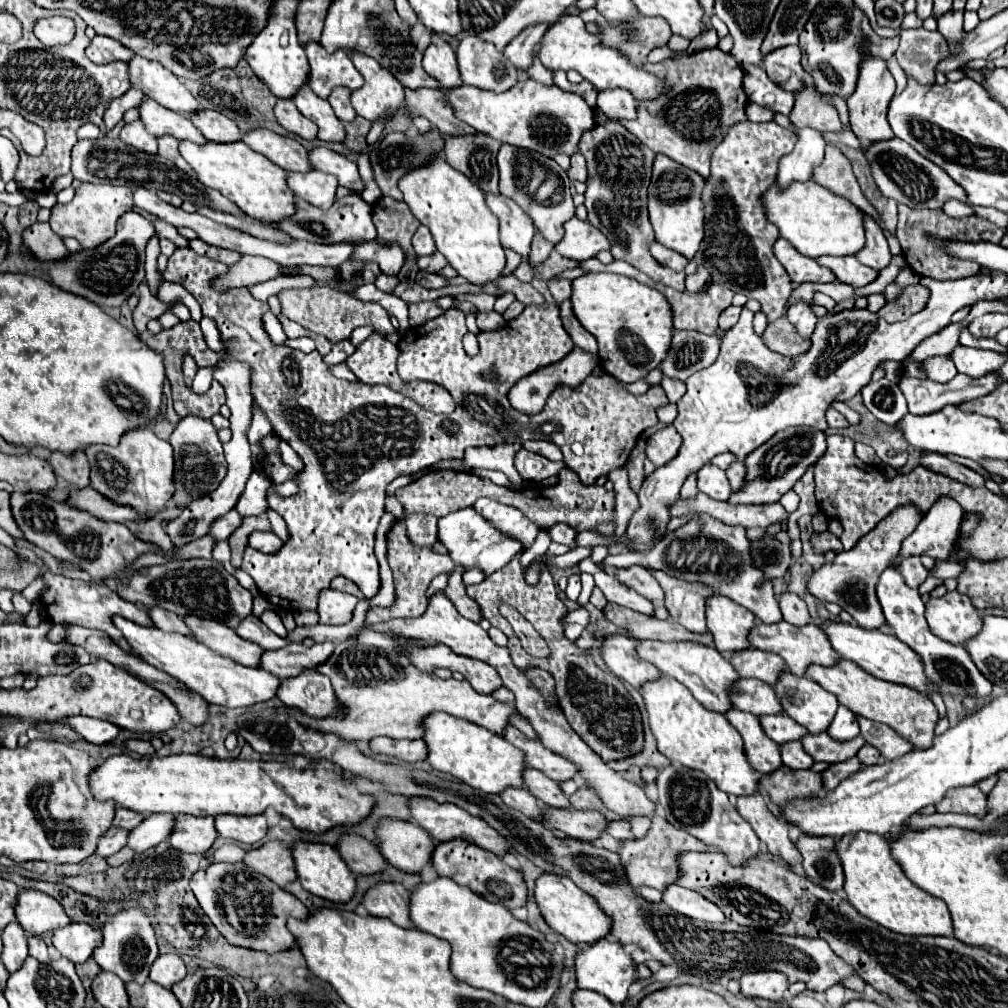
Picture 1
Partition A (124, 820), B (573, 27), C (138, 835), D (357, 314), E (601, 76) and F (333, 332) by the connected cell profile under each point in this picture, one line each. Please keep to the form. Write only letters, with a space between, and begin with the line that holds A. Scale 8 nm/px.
A
B E
C
D F

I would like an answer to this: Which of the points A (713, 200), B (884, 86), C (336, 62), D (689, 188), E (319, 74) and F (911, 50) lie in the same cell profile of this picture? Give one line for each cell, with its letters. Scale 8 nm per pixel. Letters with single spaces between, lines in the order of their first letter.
A
B
C E
D
F

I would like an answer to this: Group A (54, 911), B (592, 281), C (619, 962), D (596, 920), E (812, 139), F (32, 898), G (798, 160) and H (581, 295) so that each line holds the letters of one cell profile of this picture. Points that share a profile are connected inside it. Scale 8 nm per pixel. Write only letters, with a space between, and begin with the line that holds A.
A F
B H
C
D
E G

